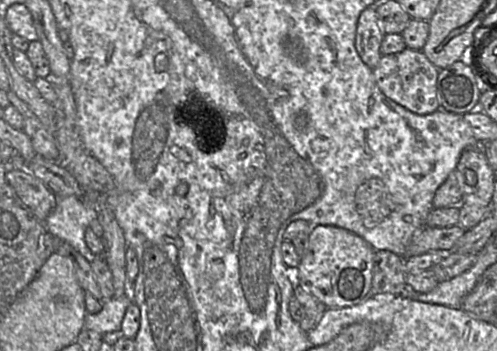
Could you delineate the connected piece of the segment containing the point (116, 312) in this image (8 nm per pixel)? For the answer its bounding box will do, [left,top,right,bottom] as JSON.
[83,293,132,335]

